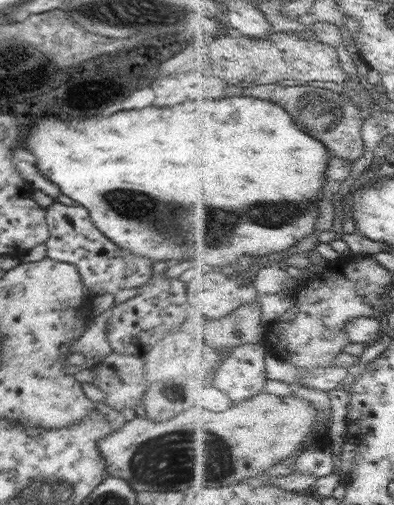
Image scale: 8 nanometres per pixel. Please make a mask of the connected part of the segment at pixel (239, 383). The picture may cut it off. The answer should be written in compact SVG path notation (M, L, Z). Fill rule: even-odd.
M267 343L236 345L228 352L216 385L226 391L230 403L242 403L264 393L268 383Z

